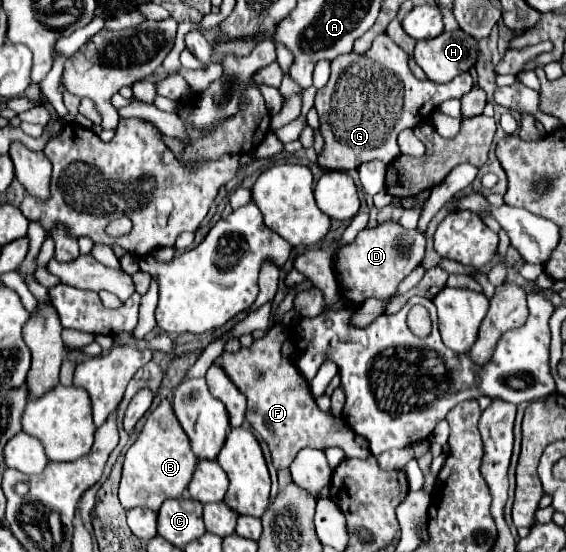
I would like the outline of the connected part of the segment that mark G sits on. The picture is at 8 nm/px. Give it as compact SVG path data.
M385 33L375 37L365 55L351 51L333 59L329 83L317 89L315 109L325 139L323 151L317 153L317 165L321 169L351 171L373 159L391 163L401 155L397 135L403 129L427 121L437 105L447 99L459 99L471 85L473 79L469 73L461 73L445 85L421 81L411 73L409 55L399 45L395 45Z

